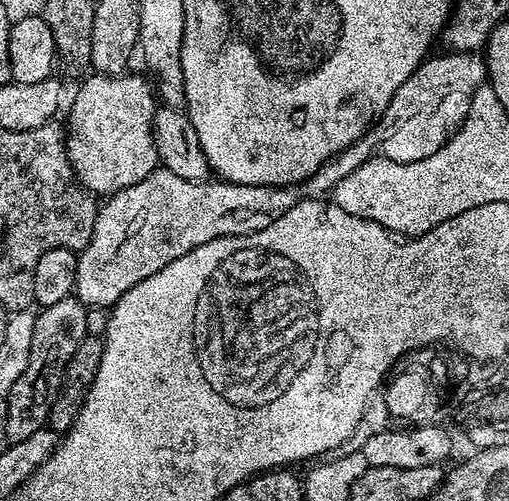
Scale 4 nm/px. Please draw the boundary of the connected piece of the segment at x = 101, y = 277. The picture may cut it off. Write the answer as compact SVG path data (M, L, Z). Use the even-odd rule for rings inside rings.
M453 50L444 54L448 55L433 54L425 59L418 69L414 69L414 73L410 73L410 77L402 81L402 89L394 93L390 105L386 105L386 109L380 112L376 122L365 131L364 136L358 142L351 143L335 159L322 164L299 186L263 187L227 181L199 183L186 181L186 177L178 177L178 173L170 173L168 169L160 167L142 181L138 181L135 186L116 191L99 206L95 217L94 233L83 250L77 254L75 296L89 308L110 309L121 299L122 293L133 288L138 281L144 281L146 277L160 272L170 261L198 249L198 245L206 245L206 241L214 241L218 237L258 233L258 229L266 229L266 225L274 225L274 221L278 221L282 213L294 209L294 205L300 203L302 196L306 199L327 196L336 188L338 181L342 181L342 177L354 173L358 165L362 165L375 155L399 163L411 163L417 157L433 155L464 122L464 118L470 113L473 93L485 86L488 77L488 65L483 54Z

